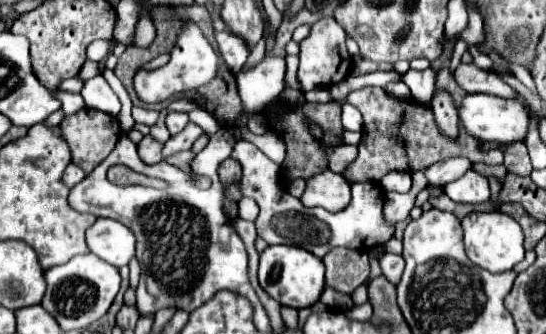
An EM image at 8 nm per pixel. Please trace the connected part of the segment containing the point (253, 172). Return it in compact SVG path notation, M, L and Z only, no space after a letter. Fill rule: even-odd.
M238 141L232 151L232 159L242 165L242 195L252 197L258 207L260 215L256 219L258 237L266 243L284 243L308 249L316 257L324 257L334 247L348 247L348 249L366 249L384 243L390 239L392 229L382 225L382 205L384 205L384 191L378 183L356 182L351 184L350 205L338 213L330 213L326 209L310 209L294 199L286 189L280 187L282 169L280 165L272 163L256 145Z

